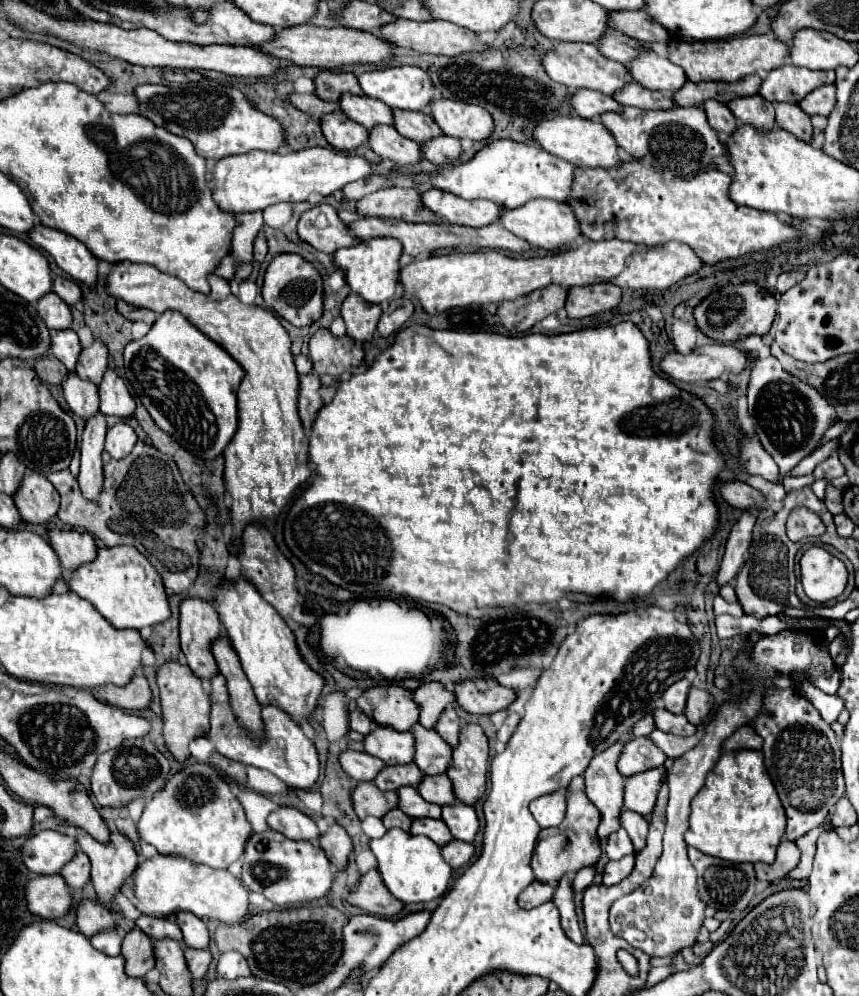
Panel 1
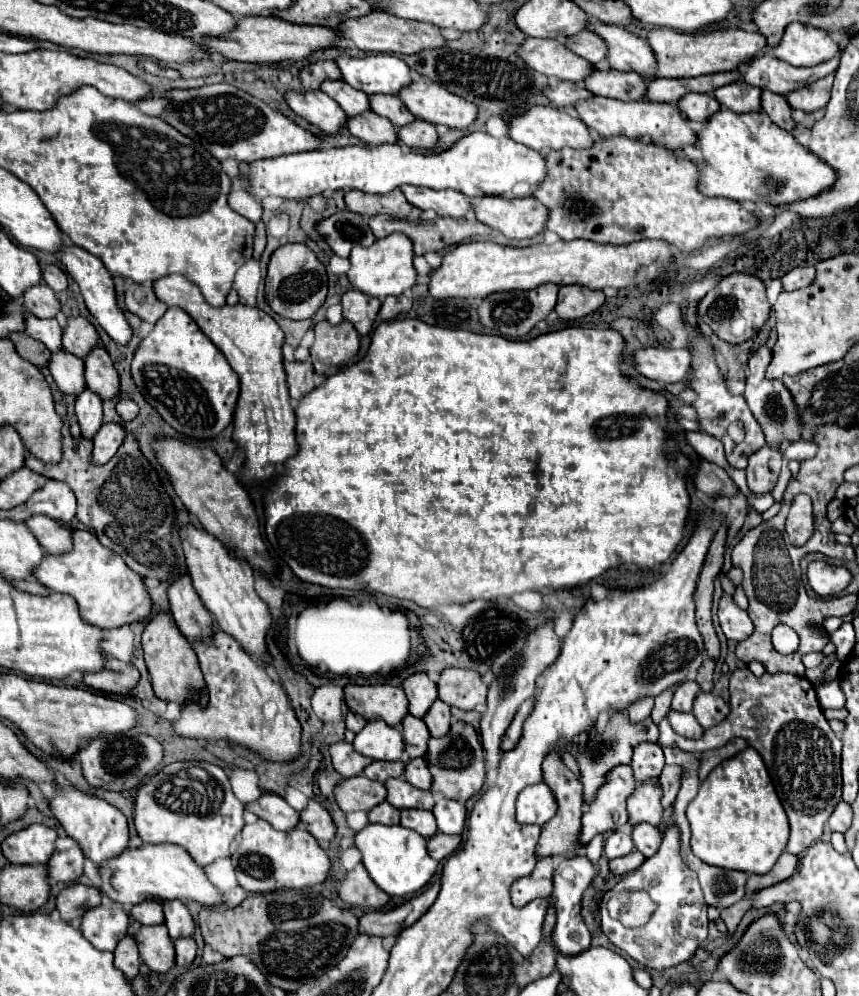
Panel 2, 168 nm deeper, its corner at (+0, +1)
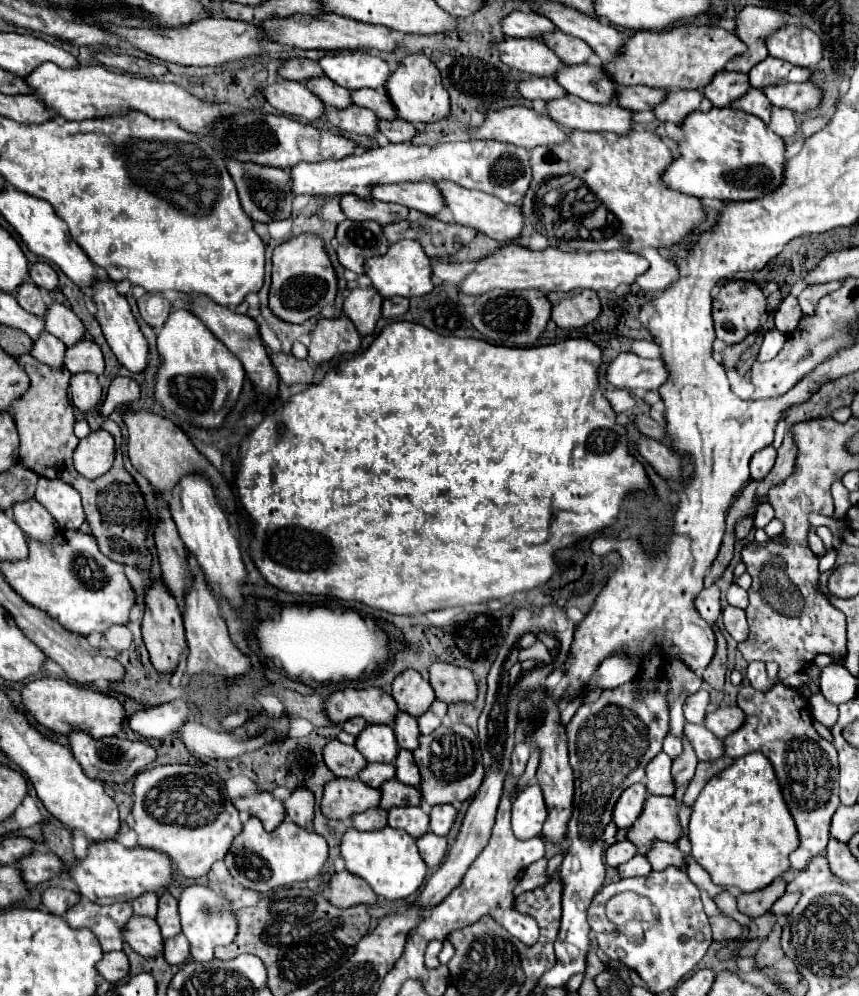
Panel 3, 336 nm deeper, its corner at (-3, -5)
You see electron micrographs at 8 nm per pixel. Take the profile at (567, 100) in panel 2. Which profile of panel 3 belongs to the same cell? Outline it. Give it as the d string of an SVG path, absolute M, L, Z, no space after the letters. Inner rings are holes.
M524 77L518 89L524 99L532 101L533 109L539 114L547 114L547 101L566 95L566 91L552 77Z

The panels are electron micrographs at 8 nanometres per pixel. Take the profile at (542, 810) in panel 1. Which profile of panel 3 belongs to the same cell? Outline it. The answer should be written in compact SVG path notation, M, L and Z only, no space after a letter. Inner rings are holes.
M536 781L524 787L512 803L512 831L518 839L532 839L542 833L542 823L546 819L546 805L542 789Z

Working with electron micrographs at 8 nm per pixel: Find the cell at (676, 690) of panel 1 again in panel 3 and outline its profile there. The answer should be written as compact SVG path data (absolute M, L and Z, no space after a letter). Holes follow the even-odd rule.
M700 689L698 693L690 695L684 703L684 717L688 723L696 723L702 725L704 717L706 717L706 707L708 707L708 691Z

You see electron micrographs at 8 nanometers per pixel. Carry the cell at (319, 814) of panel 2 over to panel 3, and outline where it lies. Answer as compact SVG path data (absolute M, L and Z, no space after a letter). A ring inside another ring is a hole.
M296 787L292 795L284 801L286 817L296 825L304 825L314 817L314 795L306 787Z

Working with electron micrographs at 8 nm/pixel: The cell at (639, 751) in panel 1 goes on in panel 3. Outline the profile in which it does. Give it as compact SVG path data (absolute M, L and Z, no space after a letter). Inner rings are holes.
M658 753L646 767L646 789L650 795L674 797L676 783L670 773L672 759L666 753Z

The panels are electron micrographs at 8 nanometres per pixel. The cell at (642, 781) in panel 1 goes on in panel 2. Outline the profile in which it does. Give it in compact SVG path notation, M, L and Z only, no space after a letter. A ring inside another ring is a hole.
M657 779L639 783L633 791L633 795L627 799L627 813L629 813L629 825L637 823L651 823L659 825L663 817L661 807L661 785Z

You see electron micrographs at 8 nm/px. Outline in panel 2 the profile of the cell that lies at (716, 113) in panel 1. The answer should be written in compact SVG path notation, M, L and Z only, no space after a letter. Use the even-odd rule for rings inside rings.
M687 93L677 105L683 115L687 115L691 121L697 121L697 123L707 123L709 117L721 109L717 99L701 93Z

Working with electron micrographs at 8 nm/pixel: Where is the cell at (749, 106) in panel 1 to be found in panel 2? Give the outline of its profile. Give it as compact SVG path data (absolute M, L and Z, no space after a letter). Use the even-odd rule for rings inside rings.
M743 81L719 87L715 91L715 97L723 107L731 109L733 113L751 113L761 109L761 91Z

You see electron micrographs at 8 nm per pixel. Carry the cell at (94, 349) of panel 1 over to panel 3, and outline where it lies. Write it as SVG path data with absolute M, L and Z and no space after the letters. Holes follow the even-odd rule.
M52 301L44 315L44 329L52 335L56 335L66 347L74 345L84 337L84 325L82 321L72 313L72 309L64 307L62 303Z

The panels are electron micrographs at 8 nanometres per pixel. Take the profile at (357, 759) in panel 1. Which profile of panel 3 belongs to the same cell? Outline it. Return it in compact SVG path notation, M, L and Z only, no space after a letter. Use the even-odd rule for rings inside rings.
M332 739L328 745L324 745L322 757L326 767L336 777L356 777L368 763L360 751L354 749L354 745L344 745L338 739Z

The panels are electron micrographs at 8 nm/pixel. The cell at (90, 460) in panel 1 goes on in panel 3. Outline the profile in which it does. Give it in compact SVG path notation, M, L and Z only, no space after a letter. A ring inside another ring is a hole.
M94 373L72 375L72 379L70 379L70 399L82 413L86 413L86 411L90 411L92 407L98 405L100 393L102 393L102 387L100 387L100 381Z

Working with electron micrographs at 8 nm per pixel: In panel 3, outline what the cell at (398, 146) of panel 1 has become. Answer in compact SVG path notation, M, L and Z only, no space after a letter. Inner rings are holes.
M350 105L348 109L326 107L324 117L340 131L368 135L368 137L374 137L378 133L378 117L370 109L358 105Z

